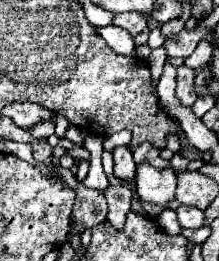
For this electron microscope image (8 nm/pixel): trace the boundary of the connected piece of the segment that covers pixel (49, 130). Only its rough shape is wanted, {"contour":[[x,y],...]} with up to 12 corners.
{"contour":[[42,121],[26,129],[34,139],[54,133],[52,121]]}

